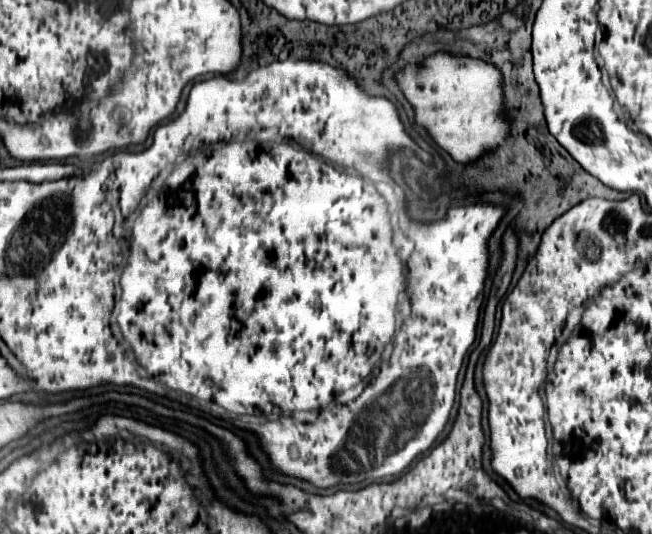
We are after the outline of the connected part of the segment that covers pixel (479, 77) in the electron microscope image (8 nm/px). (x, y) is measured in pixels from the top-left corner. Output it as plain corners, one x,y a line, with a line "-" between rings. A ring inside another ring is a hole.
439,52
427,58
421,68
403,68
397,80
405,98
415,108
417,124
423,124
433,140
457,162
471,162
509,138
509,122
503,114
501,74
491,64

